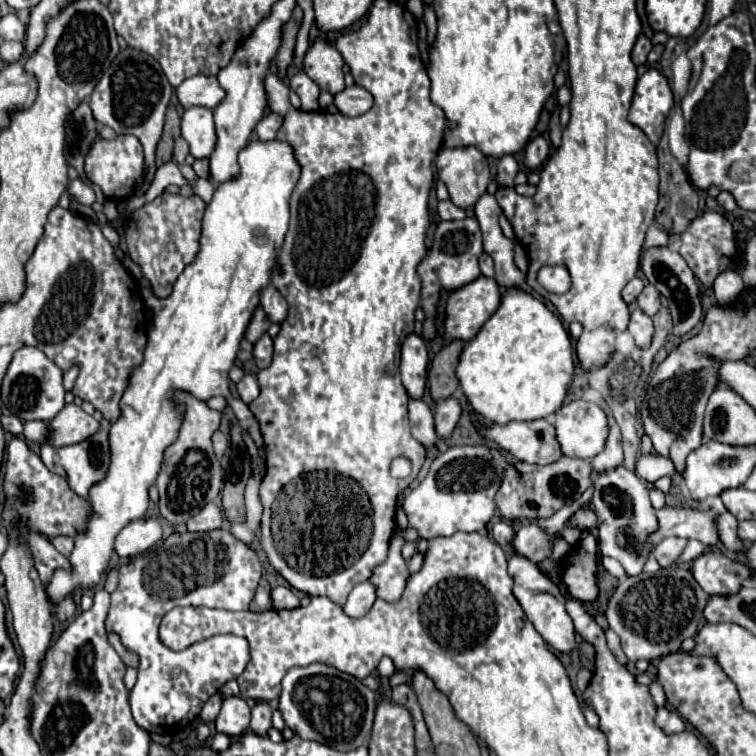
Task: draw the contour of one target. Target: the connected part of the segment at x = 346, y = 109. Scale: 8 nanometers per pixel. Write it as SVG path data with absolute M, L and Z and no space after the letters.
M355 84L355 86L345 88L343 92L339 92L335 96L333 104L345 116L361 116L361 114L365 114L373 106L373 96L365 88Z

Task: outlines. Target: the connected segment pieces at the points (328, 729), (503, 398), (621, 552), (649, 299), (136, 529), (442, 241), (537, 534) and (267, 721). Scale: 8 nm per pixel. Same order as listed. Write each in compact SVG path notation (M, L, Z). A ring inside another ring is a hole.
M327 664L291 668L283 678L283 690L279 696L279 710L283 714L283 720L295 734L299 734L305 740L321 742L321 744L331 746L341 752L357 750L367 742L367 738L371 734L371 726L373 726L375 706L377 706L377 700L375 700L373 690L369 690L361 680L357 680L345 672L339 672L337 668L327 666Z
M509 288L501 296L497 312L483 324L481 332L465 344L461 362L457 366L459 384L473 406L489 422L511 422L511 420L537 420L553 414L561 408L571 382L575 376L573 348L567 330L563 328L557 314L553 314L539 298L521 290Z
M617 466L607 472L591 472L593 482L593 498L591 504L601 518L597 544L603 556L611 556L619 560L629 576L641 574L647 554L651 552L651 544L647 542L647 534L657 530L657 518L653 514L653 506L649 502L649 486L641 482L635 472L625 466Z
M645 286L643 288L643 292L639 294L639 298L637 298L637 306L645 312L645 314L649 314L649 316L653 316L657 310L659 310L659 306L661 306L661 298L659 298L659 292L657 292L657 288L655 286Z
M139 518L129 522L115 538L115 552L123 558L143 554L161 540L161 524L153 518Z
M467 216L463 220L455 220L455 222L439 222L437 230L435 230L435 238L431 244L429 254L423 258L423 262L419 264L419 276L423 278L423 310L427 314L425 322L423 322L423 338L433 338L435 336L435 308L437 308L437 296L439 296L439 288L445 290L455 290L457 286L463 286L465 282L473 282L473 278L479 278L479 256L483 252L481 246L481 230L479 230L479 222L475 216Z
M525 524L517 530L513 548L517 554L527 556L533 562L541 562L551 558L553 554L553 544L557 538L563 538L563 530L557 534L549 534L545 528L537 524Z
M257 702L251 710L251 730L255 734L267 736L269 728L271 728L271 706L267 702Z

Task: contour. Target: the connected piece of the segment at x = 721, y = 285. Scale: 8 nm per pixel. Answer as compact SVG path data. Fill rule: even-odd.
M727 270L725 274L719 274L719 278L717 278L715 284L713 284L713 292L715 292L717 304L719 304L721 308L733 306L743 288L745 288L745 286L743 286L741 274L739 274L737 270Z

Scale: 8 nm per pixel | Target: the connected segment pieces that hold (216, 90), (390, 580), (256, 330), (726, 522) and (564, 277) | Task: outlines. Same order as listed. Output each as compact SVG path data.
M205 74L187 78L183 84L179 84L175 88L175 94L183 108L205 106L205 108L213 110L225 98L225 92L221 90L217 78L205 76Z
M399 530L397 538L389 546L385 562L375 566L375 570L373 570L371 578L369 578L369 582L377 590L377 596L387 600L387 602L393 602L403 594L405 578L409 576L407 564L405 564L403 556L401 556L401 546L403 544L405 544L405 540L401 538L401 530Z
M257 306L257 310L253 312L253 318L251 318L249 326L247 326L245 338L247 338L249 342L255 342L263 332L267 332L267 330L269 330L269 326L271 326L271 322L269 322L267 314L263 312L263 308L261 308L261 306Z
M727 510L721 512L715 520L717 524L717 532L719 532L719 538L721 542L729 548L729 550L743 550L741 546L741 540L737 538L737 518L733 514L729 514Z
M543 266L537 274L537 280L545 290L555 294L563 294L571 288L569 270L565 266Z

